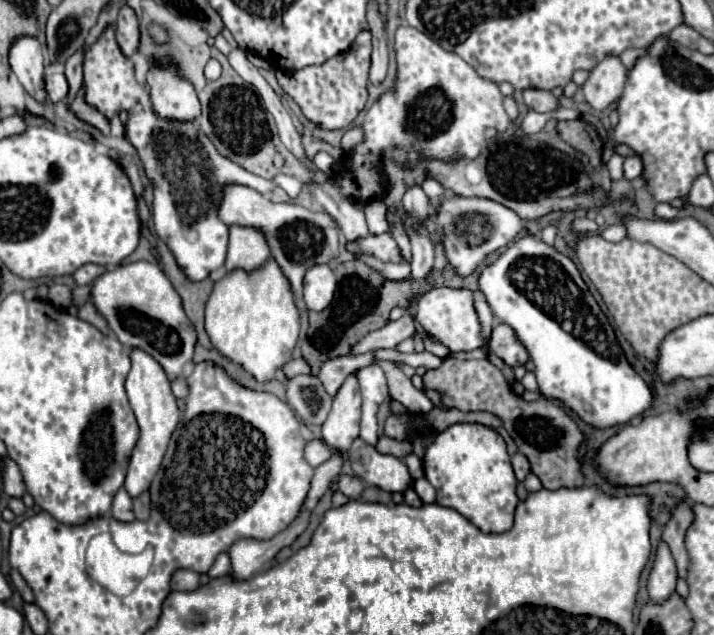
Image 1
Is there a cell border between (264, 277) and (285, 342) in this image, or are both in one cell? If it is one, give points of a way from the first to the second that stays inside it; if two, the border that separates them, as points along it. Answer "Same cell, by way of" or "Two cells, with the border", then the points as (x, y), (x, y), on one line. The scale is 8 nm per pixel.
Same cell, by way of (272, 312)

